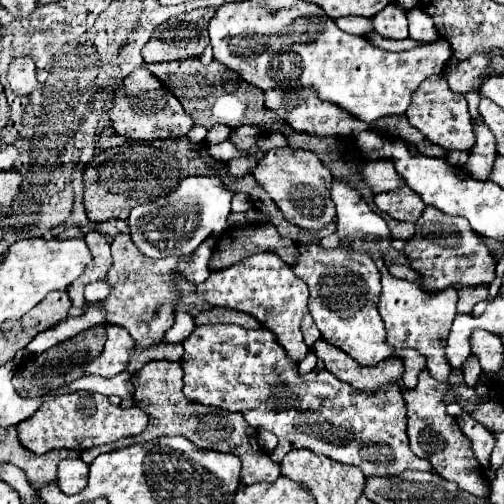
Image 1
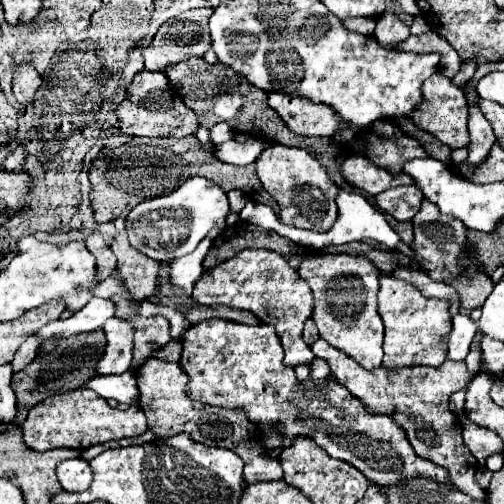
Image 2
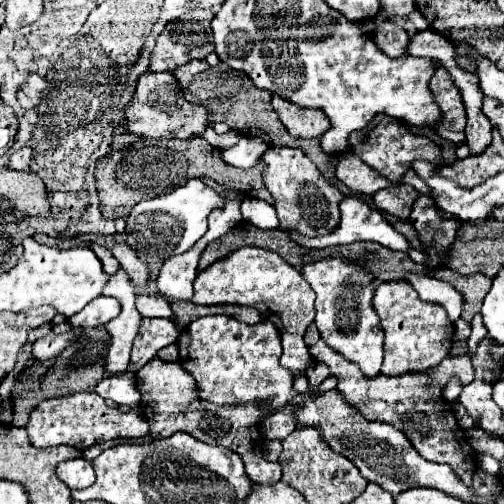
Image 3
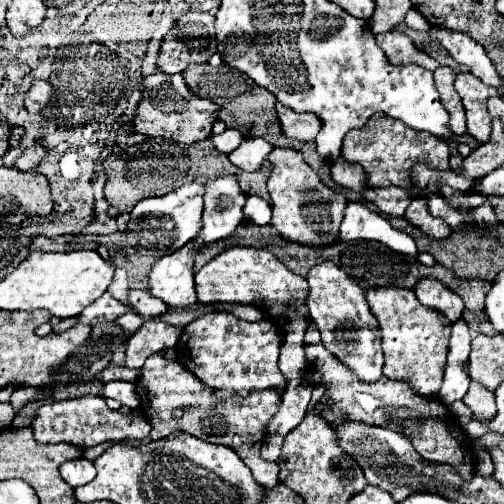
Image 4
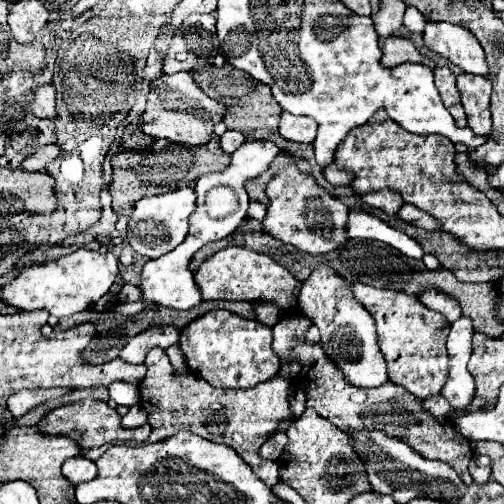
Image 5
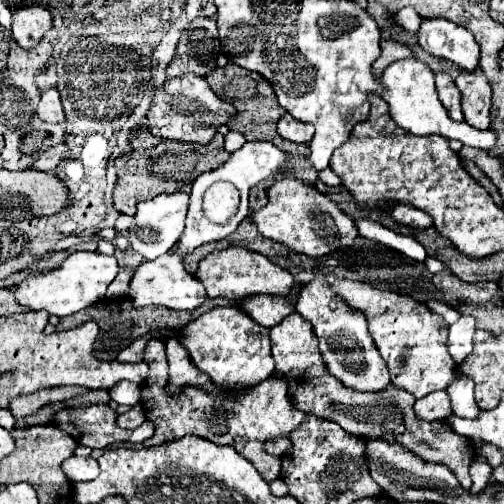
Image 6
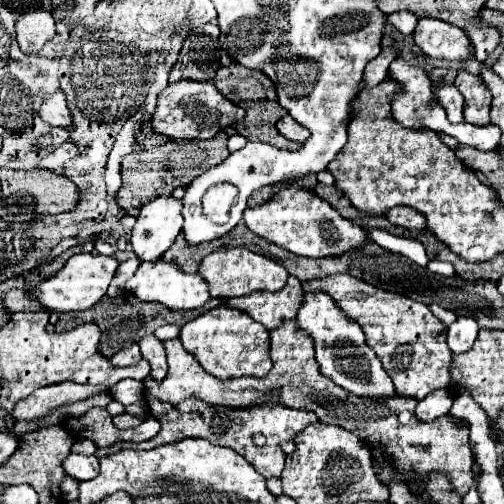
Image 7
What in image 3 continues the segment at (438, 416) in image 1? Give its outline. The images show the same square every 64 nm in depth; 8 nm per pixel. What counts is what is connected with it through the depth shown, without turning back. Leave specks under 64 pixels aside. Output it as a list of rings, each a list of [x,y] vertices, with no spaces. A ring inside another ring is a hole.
[[[318,340],[314,346],[310,346],[310,354],[314,360],[324,362],[330,368],[330,374],[338,376],[340,392],[344,392],[346,400],[364,416],[368,416],[368,420],[384,420],[392,424],[408,436],[422,458],[438,464],[448,464],[468,488],[472,486],[476,454],[472,452],[472,448],[468,448],[468,442],[464,440],[464,430],[458,426],[452,406],[444,400],[444,388],[452,378],[458,378],[462,386],[474,380],[474,368],[468,354],[458,358],[448,356],[442,364],[426,372],[406,372],[402,376],[378,374],[376,378],[364,376],[354,362],[334,352],[324,340]],[[372,396],[382,396],[382,400],[374,400]]]

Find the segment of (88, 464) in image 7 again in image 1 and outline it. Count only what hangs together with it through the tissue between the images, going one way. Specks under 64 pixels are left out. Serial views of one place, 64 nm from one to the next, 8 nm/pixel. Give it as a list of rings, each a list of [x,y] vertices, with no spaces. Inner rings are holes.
[[[62,460],[58,464],[58,488],[64,494],[78,494],[88,484],[88,466],[82,460]]]

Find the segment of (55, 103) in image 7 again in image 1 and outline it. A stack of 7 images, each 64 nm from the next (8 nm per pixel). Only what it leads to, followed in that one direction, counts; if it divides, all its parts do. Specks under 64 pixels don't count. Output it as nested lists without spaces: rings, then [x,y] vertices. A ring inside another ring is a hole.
[[[30,56],[16,58],[8,68],[8,82],[16,96],[28,96],[36,88],[36,66]]]

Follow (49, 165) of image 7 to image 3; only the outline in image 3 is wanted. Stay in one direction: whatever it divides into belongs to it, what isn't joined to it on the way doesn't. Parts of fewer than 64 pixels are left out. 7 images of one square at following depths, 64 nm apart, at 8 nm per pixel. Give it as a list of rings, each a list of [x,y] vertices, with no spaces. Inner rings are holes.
[[[20,148],[20,150],[16,150],[16,152],[10,156],[8,168],[14,168],[14,170],[28,170],[30,158],[32,158],[32,150],[30,150],[30,148]]]

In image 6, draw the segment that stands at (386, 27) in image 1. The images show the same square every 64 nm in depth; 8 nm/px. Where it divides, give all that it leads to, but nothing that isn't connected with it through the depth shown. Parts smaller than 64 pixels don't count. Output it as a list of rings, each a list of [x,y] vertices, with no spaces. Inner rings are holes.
[[[382,40],[382,54],[380,58],[374,62],[374,72],[380,74],[384,68],[388,68],[392,62],[404,60],[404,58],[412,58],[412,50],[406,44],[400,44],[396,40]]]

